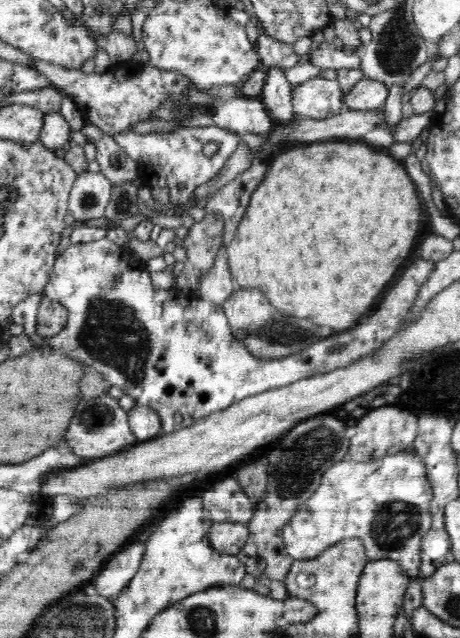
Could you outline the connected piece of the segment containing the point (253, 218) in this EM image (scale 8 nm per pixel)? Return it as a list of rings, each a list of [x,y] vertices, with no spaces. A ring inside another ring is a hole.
[[[328,140],[279,152],[271,163],[271,168],[267,170],[267,175],[263,178],[263,180],[265,178],[267,180],[255,188],[235,236],[226,248],[229,270],[235,285],[240,288],[258,288],[265,296],[269,296],[269,302],[279,312],[283,312],[287,316],[309,318],[311,322],[315,322],[319,326],[329,326],[332,330],[347,331],[353,328],[369,310],[373,310],[373,306],[377,304],[373,300],[381,298],[381,294],[387,290],[387,286],[395,280],[399,266],[405,264],[405,260],[409,258],[413,244],[417,240],[417,232],[419,232],[419,224],[421,224],[421,202],[415,192],[416,185],[413,186],[414,183],[407,176],[403,166],[401,160],[360,140]]]

